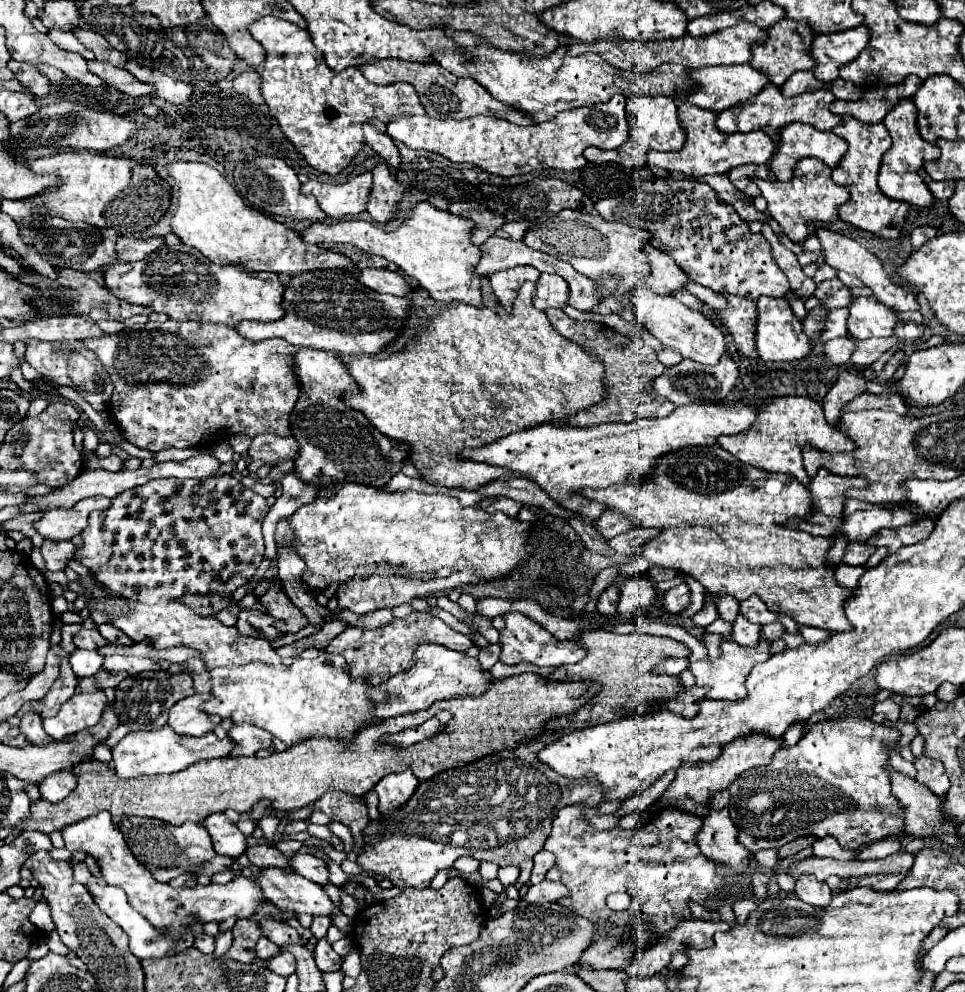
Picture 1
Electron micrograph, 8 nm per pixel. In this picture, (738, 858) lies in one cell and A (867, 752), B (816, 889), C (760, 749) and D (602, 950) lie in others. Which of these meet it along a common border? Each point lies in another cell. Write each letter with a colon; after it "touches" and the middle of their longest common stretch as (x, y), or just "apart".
A: touches (734, 824)
B: apart
C: touches (710, 798)
D: touches (700, 848)

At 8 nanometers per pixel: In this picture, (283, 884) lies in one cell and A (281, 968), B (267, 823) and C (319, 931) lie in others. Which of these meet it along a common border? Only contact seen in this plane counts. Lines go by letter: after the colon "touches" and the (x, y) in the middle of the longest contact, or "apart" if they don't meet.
A: apart
B: apart
C: touches (322, 915)

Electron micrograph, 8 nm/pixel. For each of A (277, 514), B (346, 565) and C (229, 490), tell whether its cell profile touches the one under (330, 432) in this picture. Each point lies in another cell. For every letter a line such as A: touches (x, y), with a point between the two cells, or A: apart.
A: touches (304, 480)
B: touches (347, 482)
C: apart

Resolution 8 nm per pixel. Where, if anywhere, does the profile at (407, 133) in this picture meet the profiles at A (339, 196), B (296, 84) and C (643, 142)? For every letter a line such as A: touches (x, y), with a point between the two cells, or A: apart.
A: apart
B: touches (405, 115)
C: touches (614, 148)

